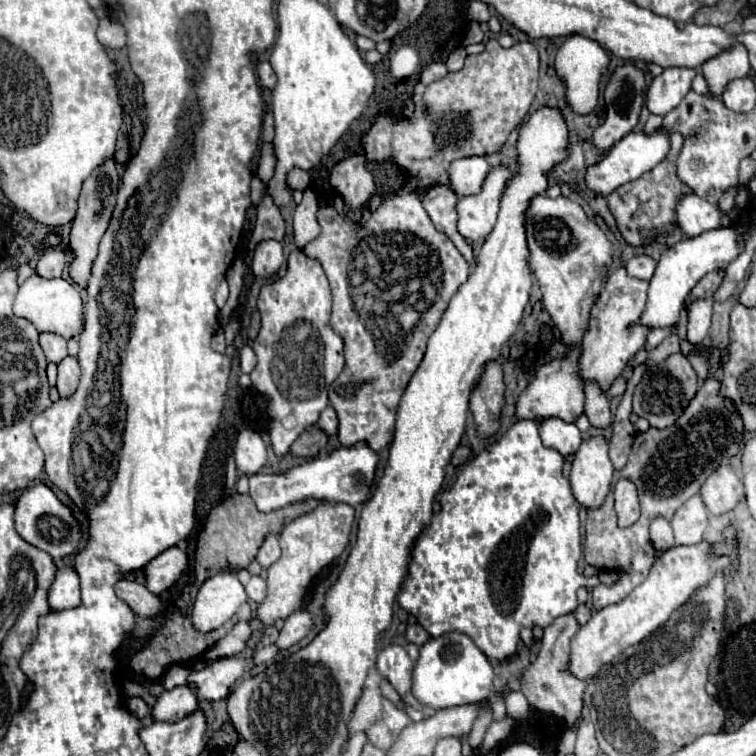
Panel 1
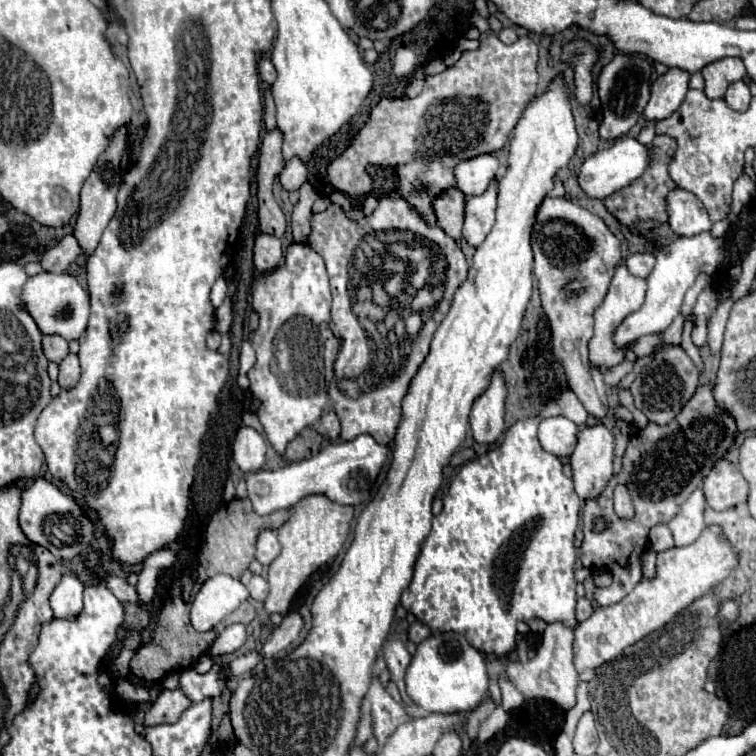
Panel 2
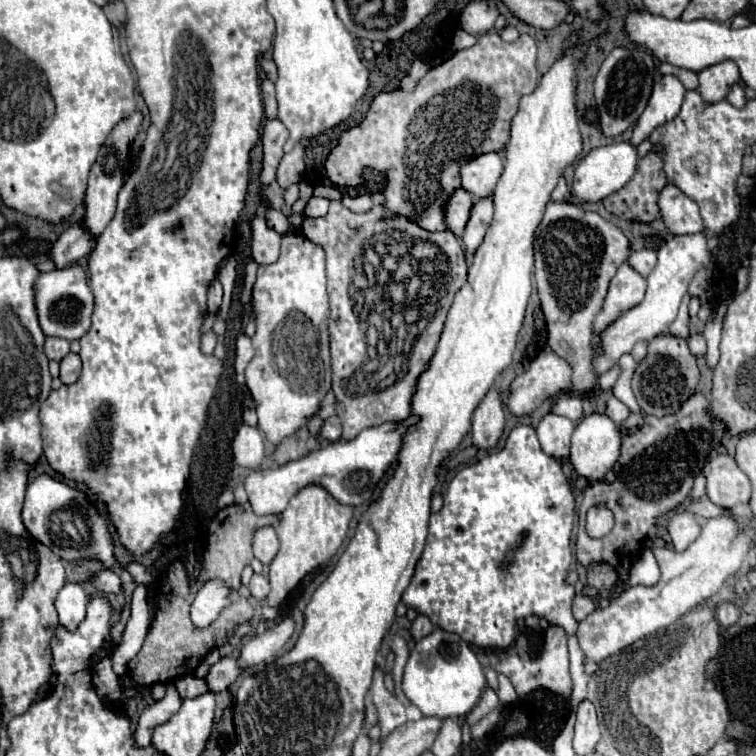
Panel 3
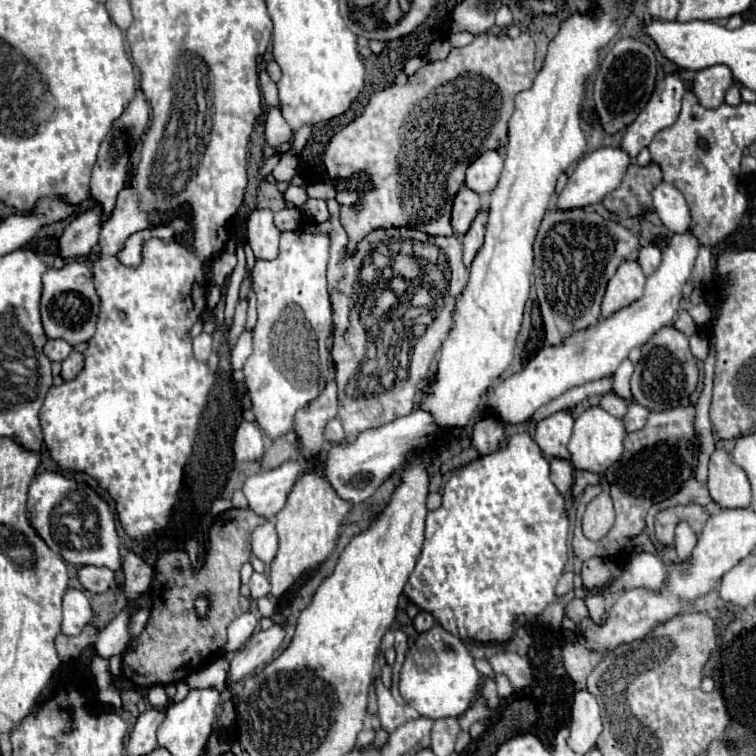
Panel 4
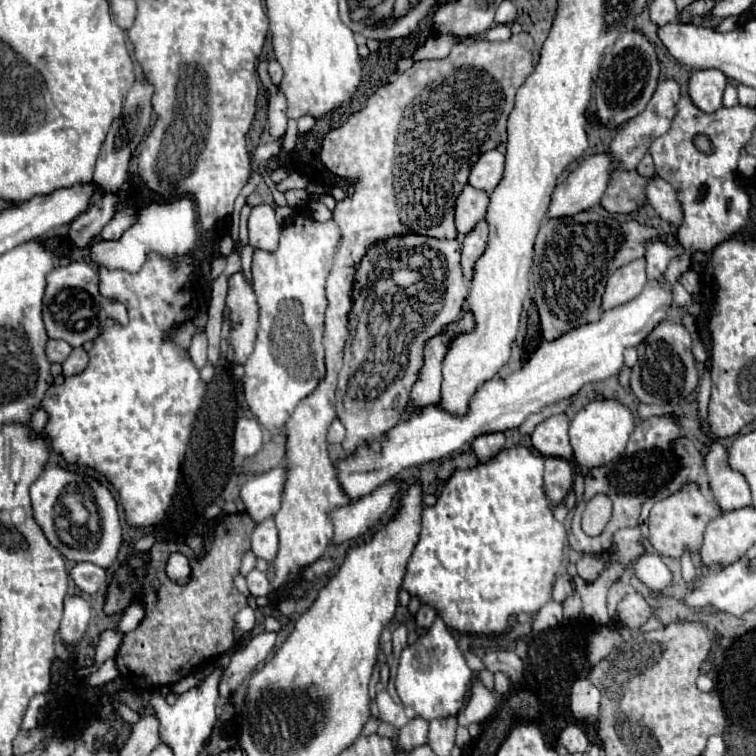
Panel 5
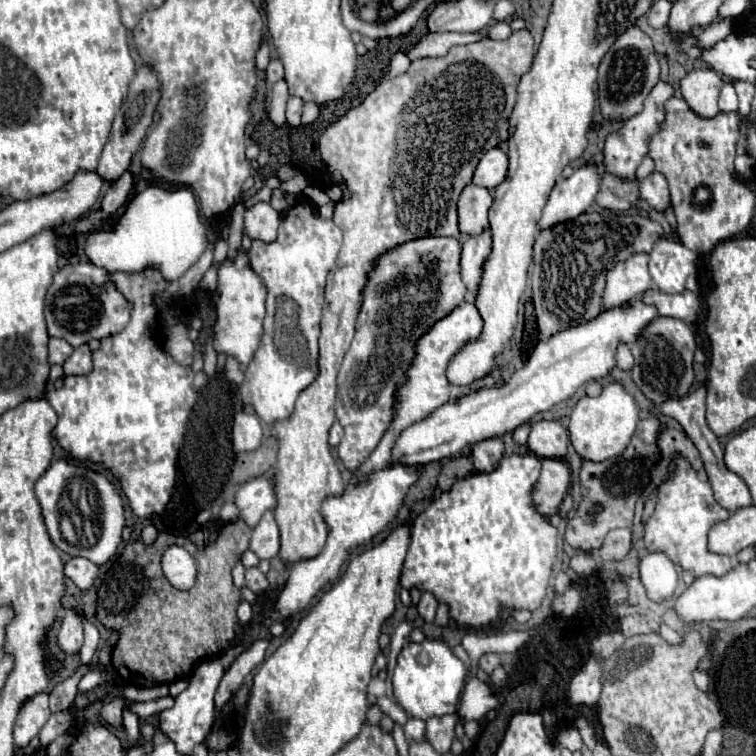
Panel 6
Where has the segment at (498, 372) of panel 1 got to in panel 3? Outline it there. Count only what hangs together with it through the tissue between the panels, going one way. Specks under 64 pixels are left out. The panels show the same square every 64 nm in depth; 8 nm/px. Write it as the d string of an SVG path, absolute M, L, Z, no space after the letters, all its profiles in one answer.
M490 390L472 414L472 438L478 448L494 448L504 430L504 406L498 390Z

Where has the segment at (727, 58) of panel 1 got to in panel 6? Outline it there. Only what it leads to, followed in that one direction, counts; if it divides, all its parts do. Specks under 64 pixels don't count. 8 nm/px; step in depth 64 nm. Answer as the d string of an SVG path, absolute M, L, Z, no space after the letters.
M698 68L692 70L682 82L682 96L688 102L688 106L704 116L704 118L712 118L720 112L718 108L718 94L722 90L724 80L720 78L718 72L714 72L712 68Z

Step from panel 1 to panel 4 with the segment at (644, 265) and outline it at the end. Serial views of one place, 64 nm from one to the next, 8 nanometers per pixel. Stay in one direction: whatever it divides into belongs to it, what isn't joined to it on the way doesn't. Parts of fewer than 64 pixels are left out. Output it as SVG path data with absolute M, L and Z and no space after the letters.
M646 246L646 248L640 248L638 252L638 258L636 262L640 264L642 272L646 276L650 276L658 266L660 266L660 250L656 246Z

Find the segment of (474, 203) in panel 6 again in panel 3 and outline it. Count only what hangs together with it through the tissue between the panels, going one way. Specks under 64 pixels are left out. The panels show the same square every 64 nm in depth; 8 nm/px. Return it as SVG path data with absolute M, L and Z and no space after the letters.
M462 188L454 190L454 194L450 196L450 200L446 202L446 212L444 212L446 228L454 236L458 236L458 238L464 232L464 226L466 226L468 214L470 214L470 208L472 208L472 196L466 190L462 190Z

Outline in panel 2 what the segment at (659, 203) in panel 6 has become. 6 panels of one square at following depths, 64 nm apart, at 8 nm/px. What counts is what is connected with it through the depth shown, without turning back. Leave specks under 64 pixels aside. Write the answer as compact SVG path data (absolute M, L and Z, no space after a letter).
M682 188L670 192L668 214L670 228L680 236L696 236L700 232L712 230L712 220L706 212L706 206L692 192L686 192Z

